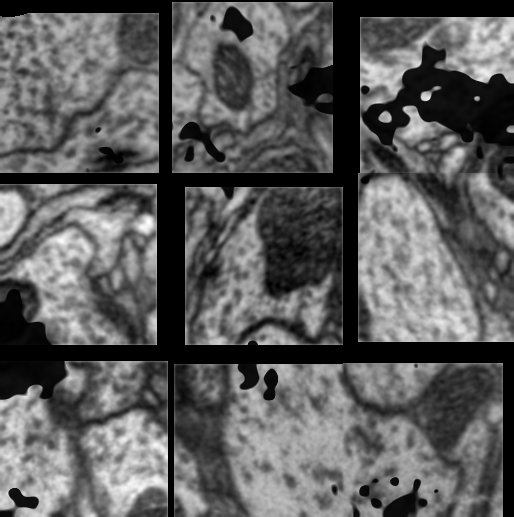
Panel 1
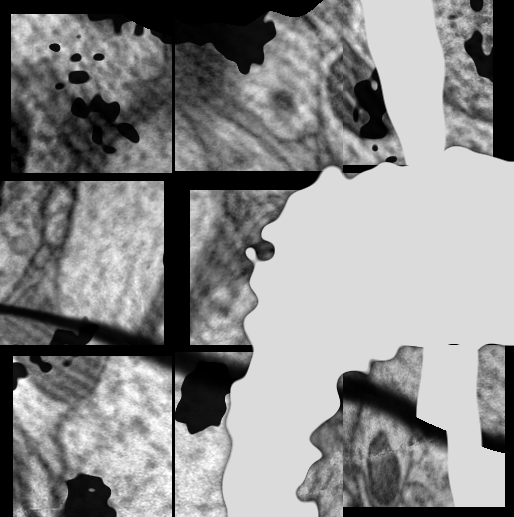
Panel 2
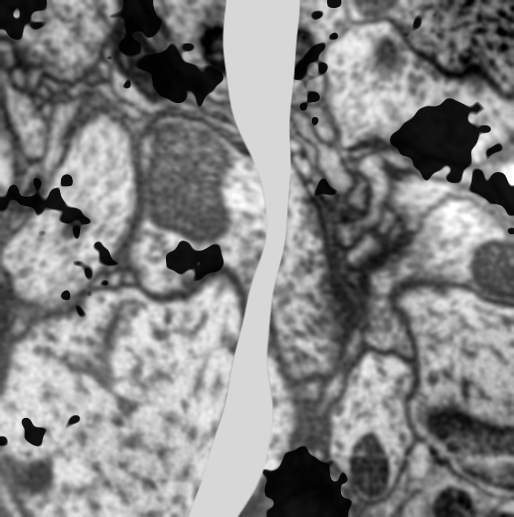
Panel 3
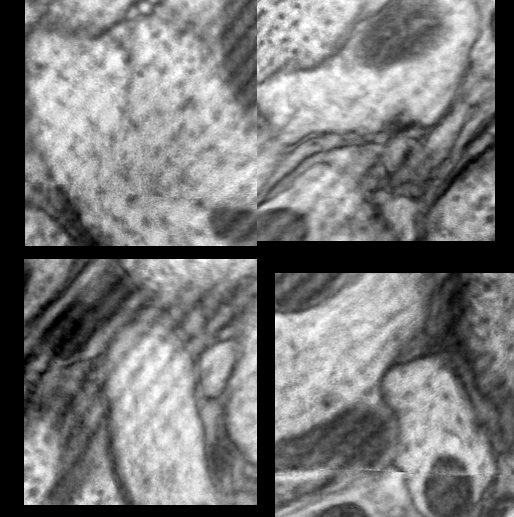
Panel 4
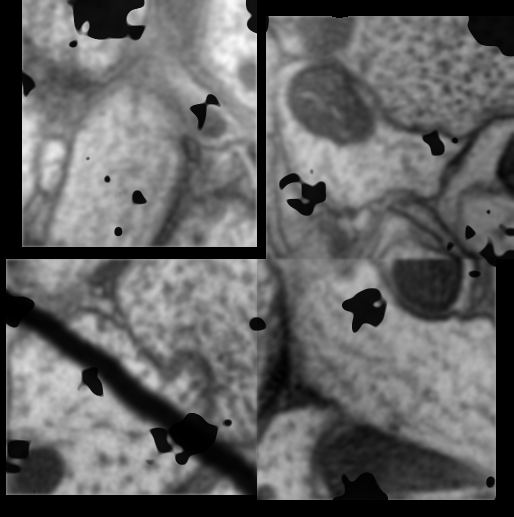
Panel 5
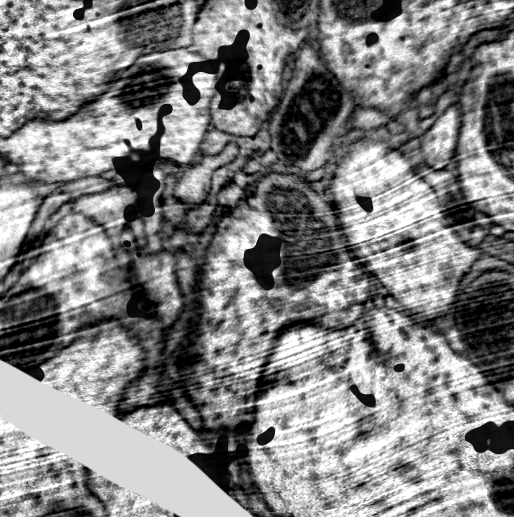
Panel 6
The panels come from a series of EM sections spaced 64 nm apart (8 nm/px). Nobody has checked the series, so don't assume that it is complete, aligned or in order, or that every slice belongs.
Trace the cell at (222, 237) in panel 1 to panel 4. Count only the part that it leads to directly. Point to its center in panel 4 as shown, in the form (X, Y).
(476, 146)

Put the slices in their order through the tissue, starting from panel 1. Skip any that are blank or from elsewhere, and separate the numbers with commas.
1, 3, 6, 4, 5, 2

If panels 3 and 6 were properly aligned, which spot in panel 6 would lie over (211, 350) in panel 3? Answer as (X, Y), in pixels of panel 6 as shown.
(296, 382)

